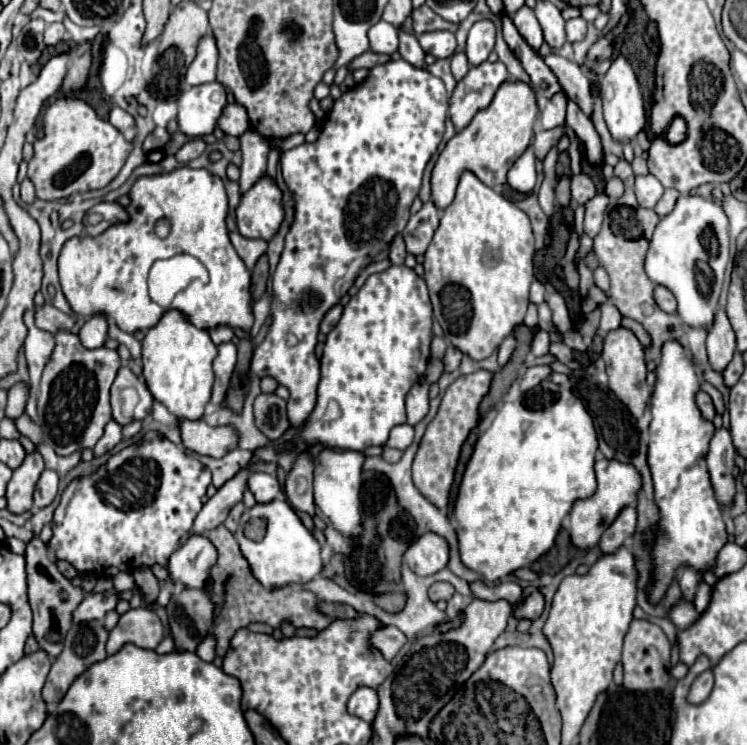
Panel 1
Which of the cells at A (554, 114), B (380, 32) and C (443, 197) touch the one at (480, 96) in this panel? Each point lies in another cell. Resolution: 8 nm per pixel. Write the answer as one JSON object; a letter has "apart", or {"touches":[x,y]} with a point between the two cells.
{"A":"apart","B":"apart","C":{"touches":[484,108]}}

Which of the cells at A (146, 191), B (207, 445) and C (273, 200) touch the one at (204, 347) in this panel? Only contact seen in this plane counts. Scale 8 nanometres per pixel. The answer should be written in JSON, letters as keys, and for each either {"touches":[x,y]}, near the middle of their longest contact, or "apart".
{"A":{"touches":[191,322]},"B":{"touches":[190,419]},"C":"apart"}

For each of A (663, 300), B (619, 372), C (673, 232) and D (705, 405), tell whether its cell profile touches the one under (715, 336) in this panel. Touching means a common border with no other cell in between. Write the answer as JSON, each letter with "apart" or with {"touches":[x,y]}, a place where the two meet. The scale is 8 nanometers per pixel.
{"A":"apart","B":"apart","C":{"touches":[714,317]},"D":"apart"}

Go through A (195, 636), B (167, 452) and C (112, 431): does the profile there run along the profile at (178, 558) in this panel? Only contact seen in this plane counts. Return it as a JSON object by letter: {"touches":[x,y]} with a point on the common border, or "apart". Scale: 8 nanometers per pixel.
{"A":{"touches":[190,588]},"B":{"touches":[171,554]},"C":"apart"}

